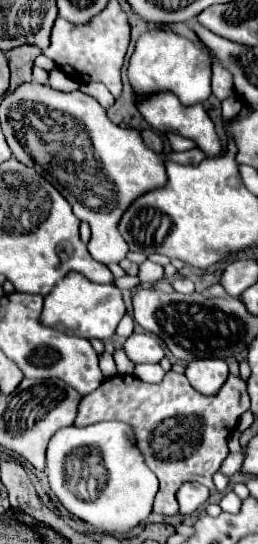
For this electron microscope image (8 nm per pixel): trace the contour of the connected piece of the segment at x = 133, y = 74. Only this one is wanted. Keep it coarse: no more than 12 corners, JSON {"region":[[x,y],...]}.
{"region":[[147,31],[127,67],[135,105],[211,95],[211,61],[181,35]]}

